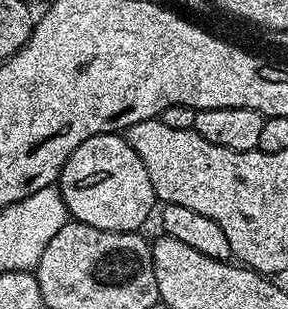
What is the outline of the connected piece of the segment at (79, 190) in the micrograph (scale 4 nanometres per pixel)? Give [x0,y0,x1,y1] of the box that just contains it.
[57,133,157,233]

